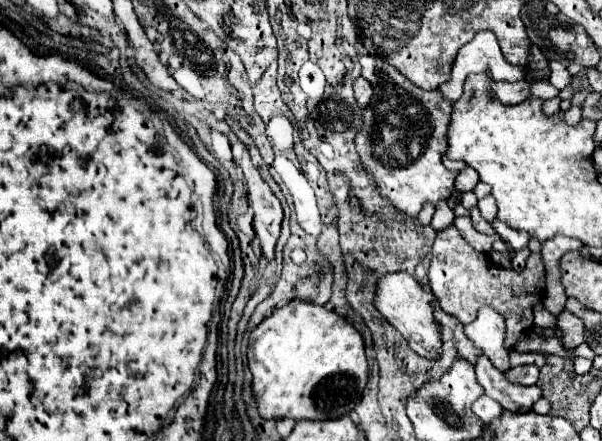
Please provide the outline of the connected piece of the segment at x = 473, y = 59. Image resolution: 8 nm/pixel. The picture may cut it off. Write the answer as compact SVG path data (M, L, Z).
M481 30L469 44L465 44L451 70L451 80L441 86L439 90L445 94L449 102L455 102L463 94L463 82L469 74L479 74L479 72L489 72L493 80L505 80L505 82L515 82L527 76L527 70L521 70L517 66L511 66L497 44L495 34L489 30Z

